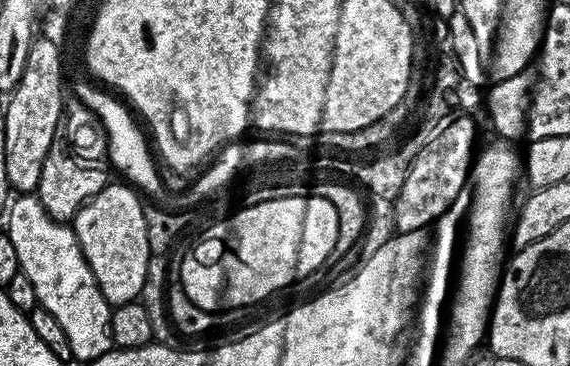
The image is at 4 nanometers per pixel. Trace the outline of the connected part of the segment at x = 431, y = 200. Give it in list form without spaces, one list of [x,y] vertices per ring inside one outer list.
[[[460,115],[446,122],[439,134],[413,159],[405,187],[396,195],[395,229],[400,233],[426,229],[434,225],[436,219],[461,195],[471,174],[472,164],[477,156],[475,149],[475,120],[471,115]]]

